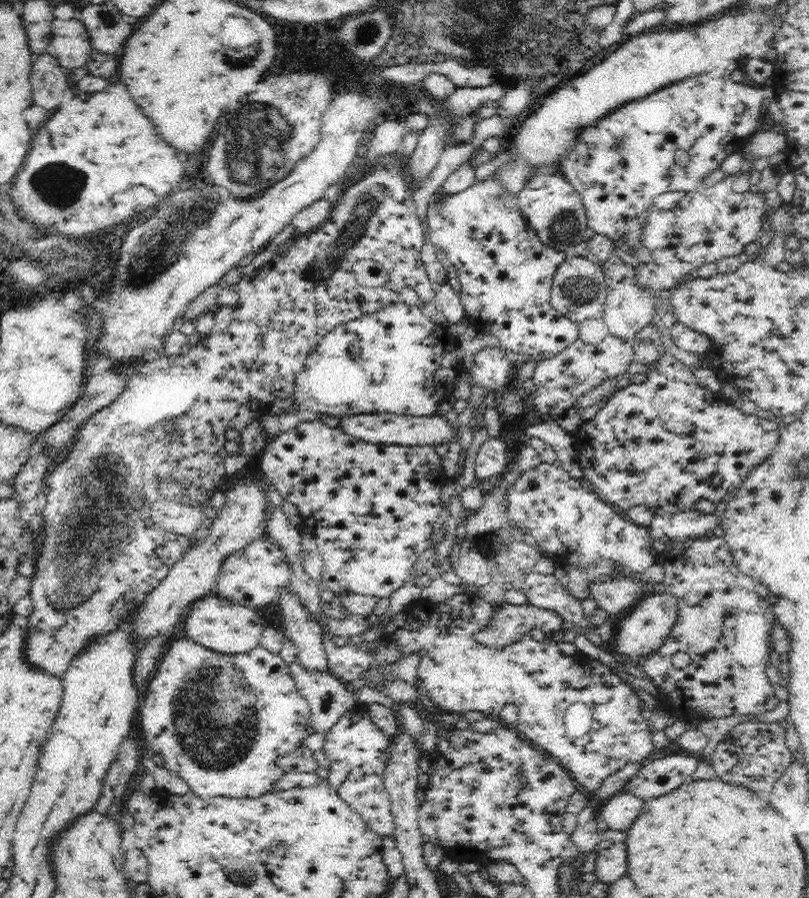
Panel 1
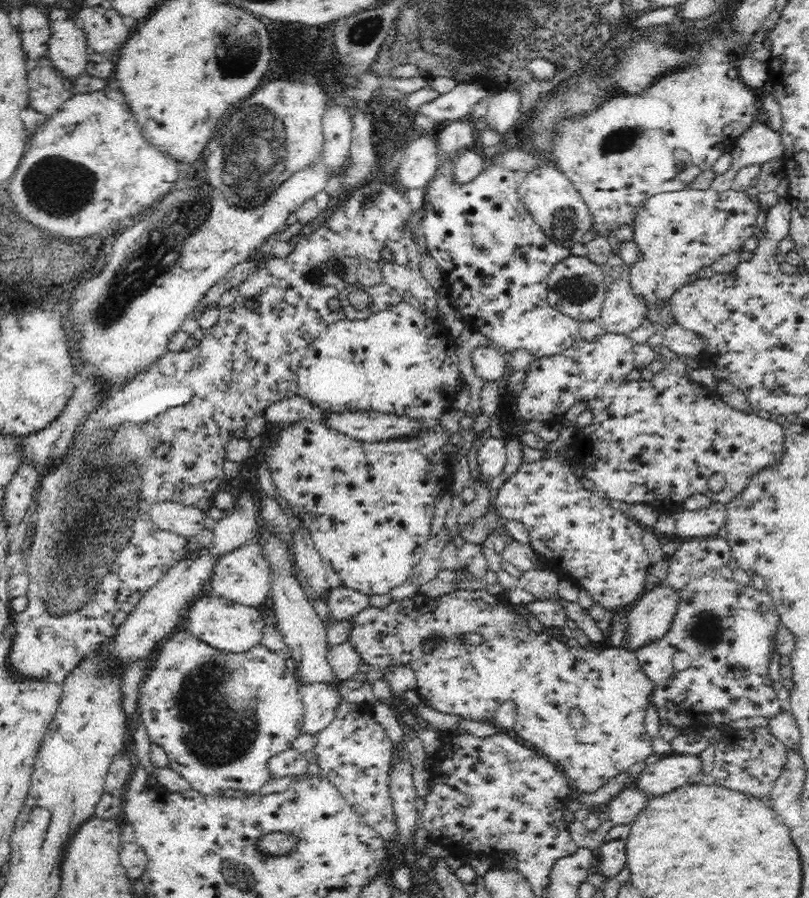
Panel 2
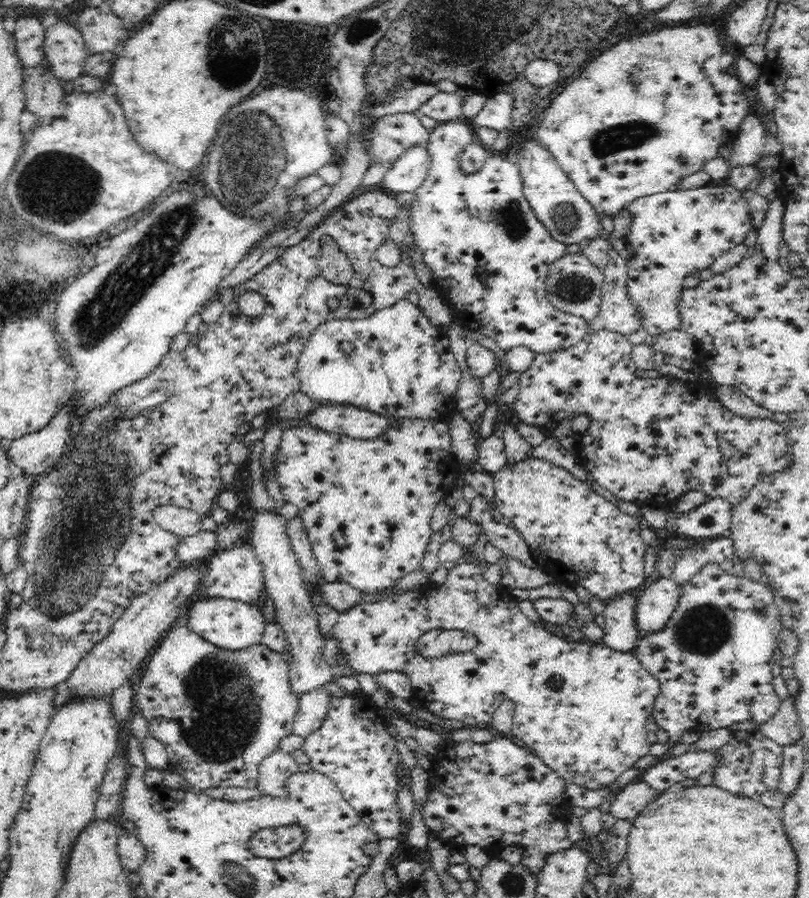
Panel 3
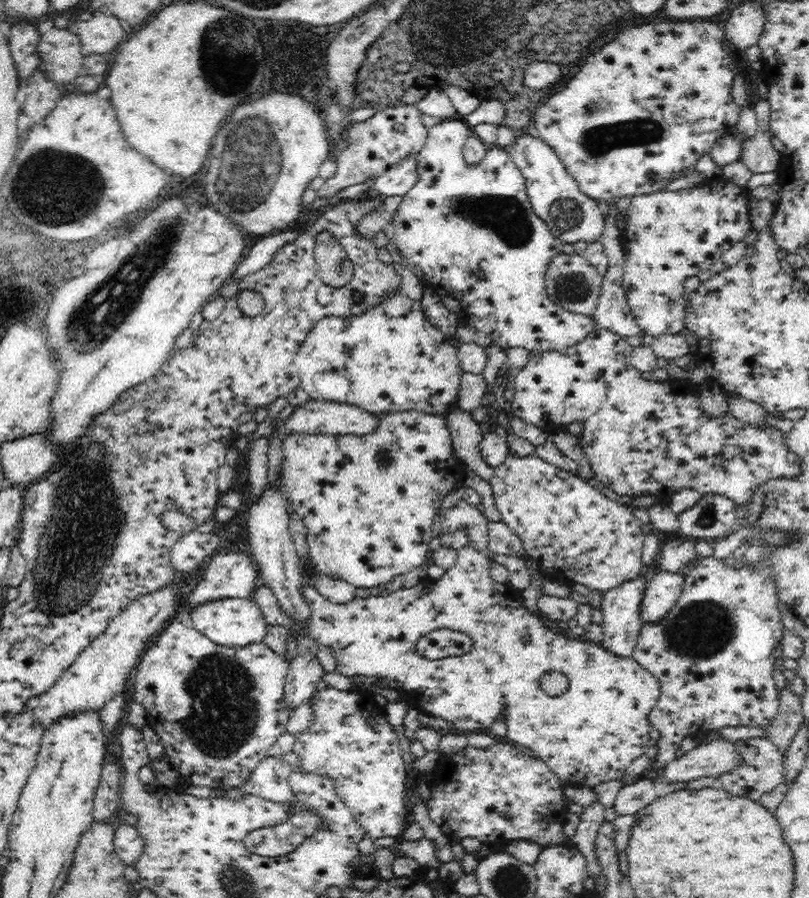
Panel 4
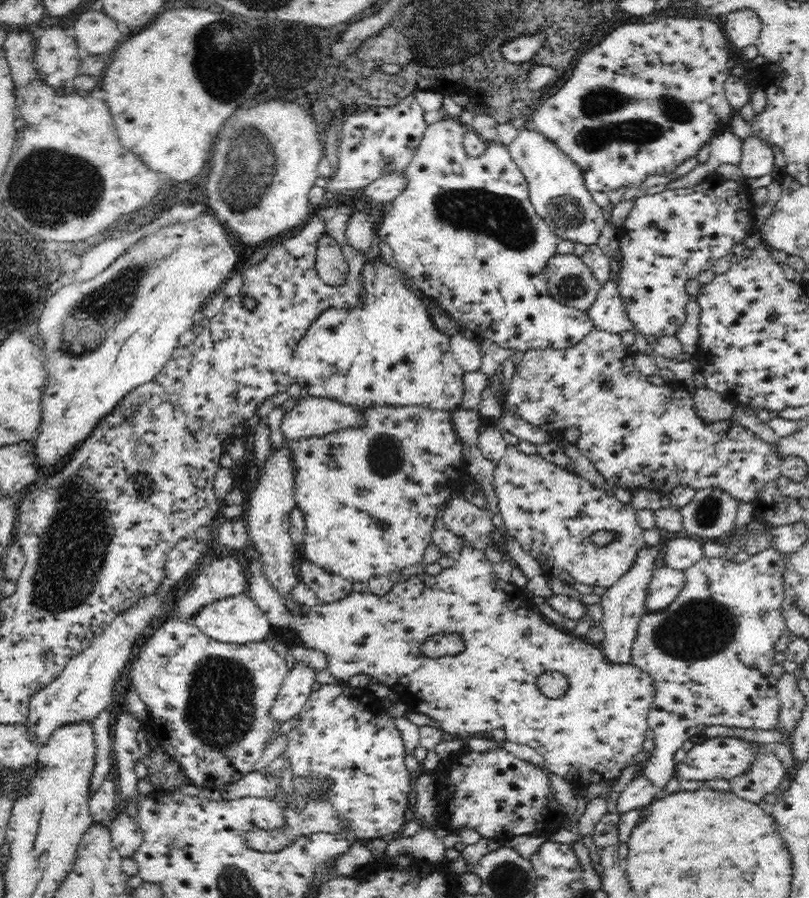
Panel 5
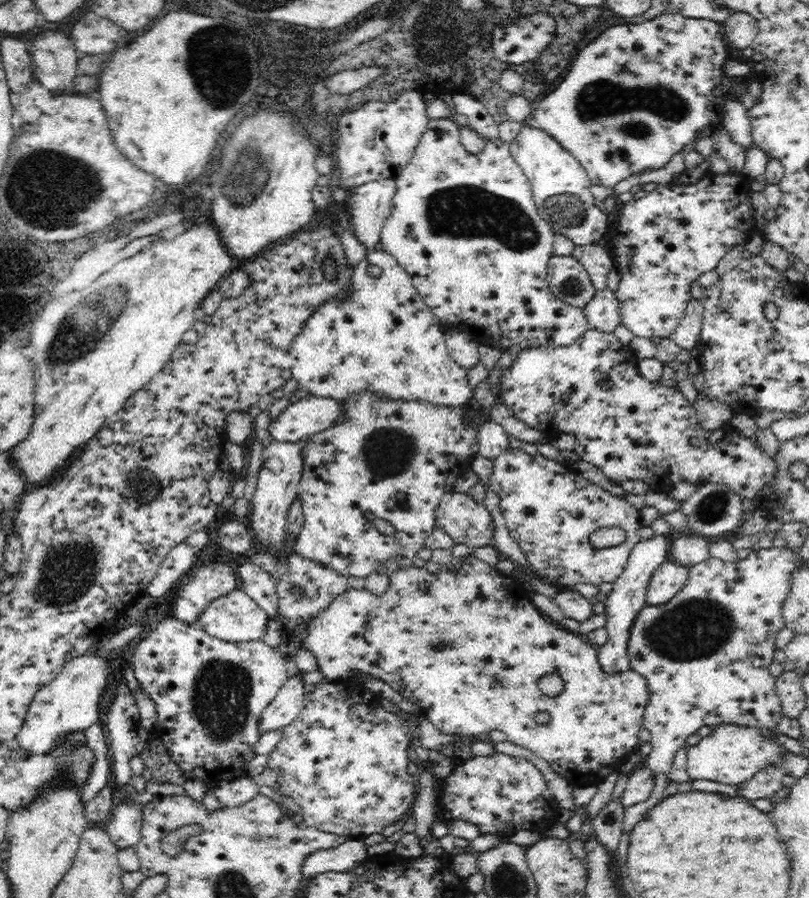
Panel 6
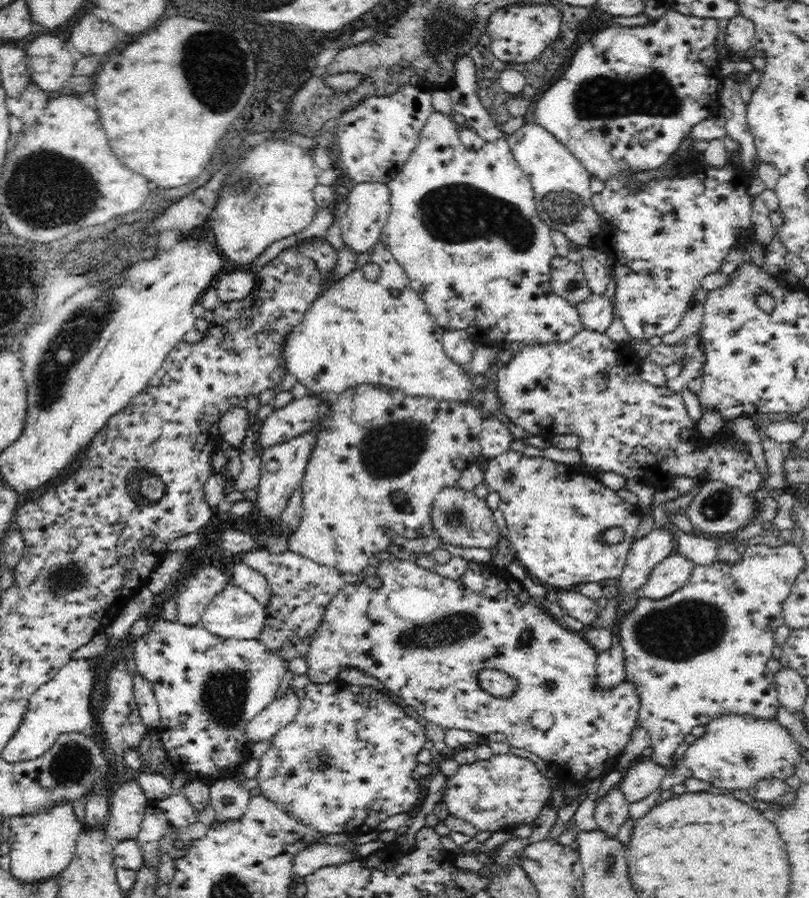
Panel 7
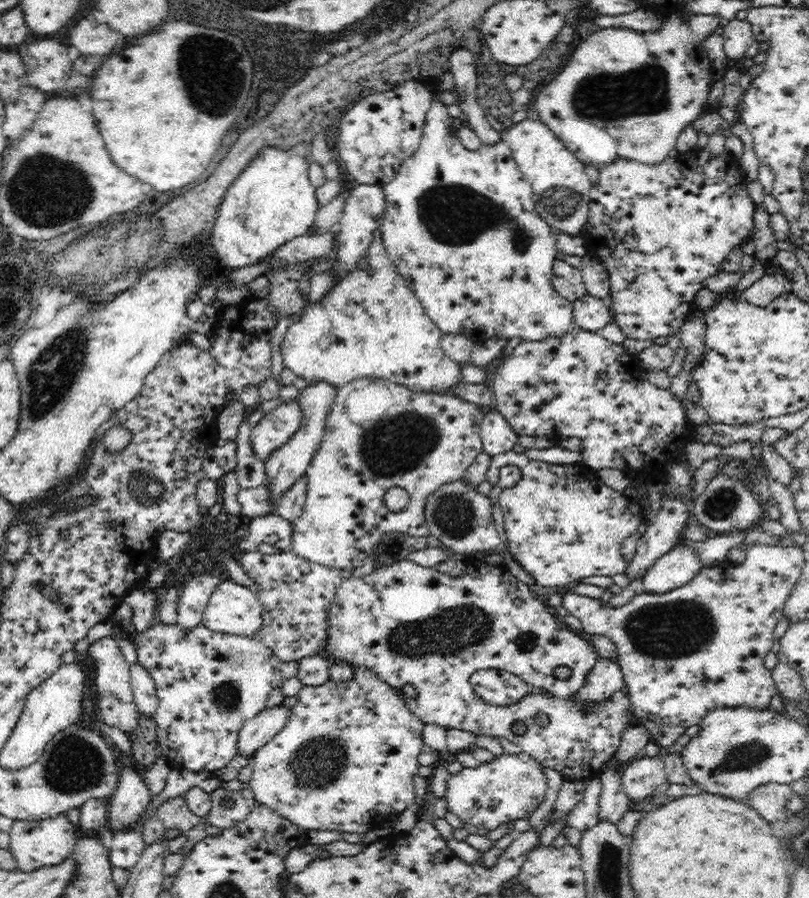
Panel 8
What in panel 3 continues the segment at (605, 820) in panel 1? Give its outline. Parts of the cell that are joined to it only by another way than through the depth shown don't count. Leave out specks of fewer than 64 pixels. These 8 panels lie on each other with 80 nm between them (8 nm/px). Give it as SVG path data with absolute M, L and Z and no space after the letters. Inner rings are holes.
M638 778L635 782L631 782L614 793L609 813L618 820L632 821L658 794L660 794L658 791L648 787L644 781L640 781Z

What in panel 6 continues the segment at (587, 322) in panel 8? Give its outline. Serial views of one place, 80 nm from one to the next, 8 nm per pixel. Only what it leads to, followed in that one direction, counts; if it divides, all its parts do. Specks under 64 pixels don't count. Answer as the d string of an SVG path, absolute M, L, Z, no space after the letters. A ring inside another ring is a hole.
M609 287L597 290L592 300L583 308L590 326L602 332L614 333L623 324L619 309L619 300Z

